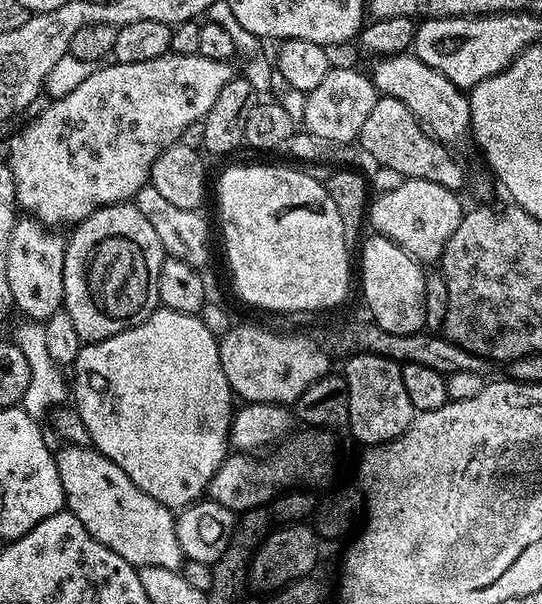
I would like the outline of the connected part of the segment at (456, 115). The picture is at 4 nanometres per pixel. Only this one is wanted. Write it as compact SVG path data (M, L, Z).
M414 53L386 55L375 60L370 70L372 84L381 96L393 95L406 109L414 113L416 120L424 126L432 138L445 145L453 145L463 135L467 136L472 129L470 121L470 105L468 95L454 85L438 69L430 69L430 65L422 62Z

